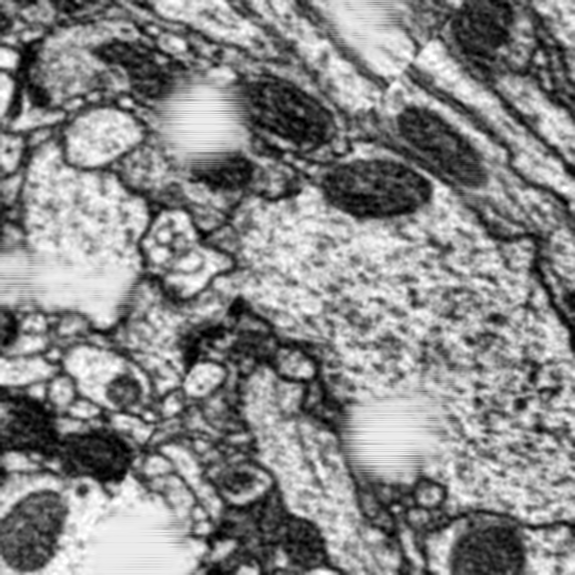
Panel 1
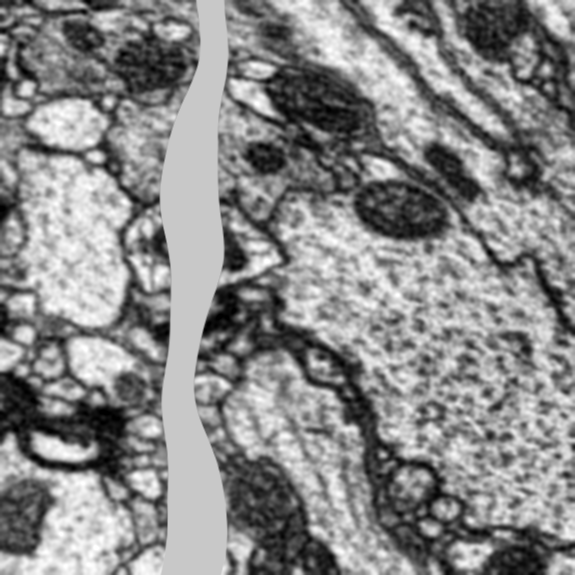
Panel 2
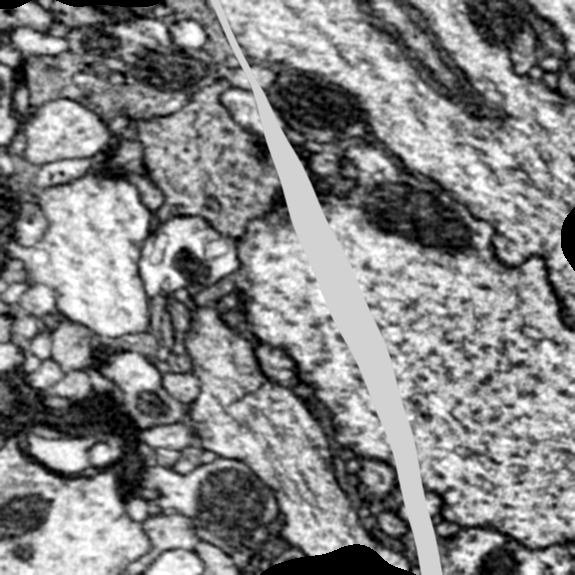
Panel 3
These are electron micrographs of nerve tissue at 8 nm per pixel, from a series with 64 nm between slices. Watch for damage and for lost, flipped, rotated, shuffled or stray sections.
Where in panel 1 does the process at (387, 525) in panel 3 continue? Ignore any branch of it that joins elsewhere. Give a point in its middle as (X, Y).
(418, 517)

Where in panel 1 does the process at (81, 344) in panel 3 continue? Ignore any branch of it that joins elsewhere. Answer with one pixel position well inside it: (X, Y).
(61, 391)

